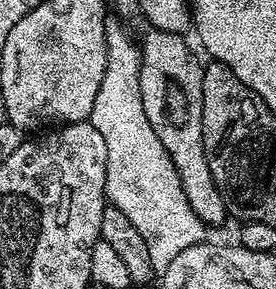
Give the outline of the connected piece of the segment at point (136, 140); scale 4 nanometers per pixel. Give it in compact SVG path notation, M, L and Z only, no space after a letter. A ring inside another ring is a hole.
M117 17L106 19L106 50L108 63L104 67L104 79L100 91L96 91L96 103L92 103L89 123L104 135L104 147L108 147L106 164L106 200L128 215L136 231L140 231L148 246L148 256L155 271L161 271L188 247L203 244L207 226L196 217L184 195L180 175L169 158L168 151L156 139L148 115L144 115L144 99L140 99L140 67L142 51L133 36L126 34L127 26Z

